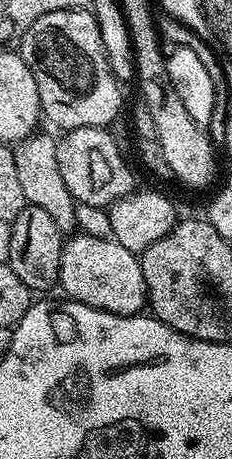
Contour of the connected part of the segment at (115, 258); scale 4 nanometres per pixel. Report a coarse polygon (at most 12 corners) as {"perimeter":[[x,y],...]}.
{"perimeter":[[77,232],[57,280],[66,299],[140,314],[149,293],[138,255]]}

